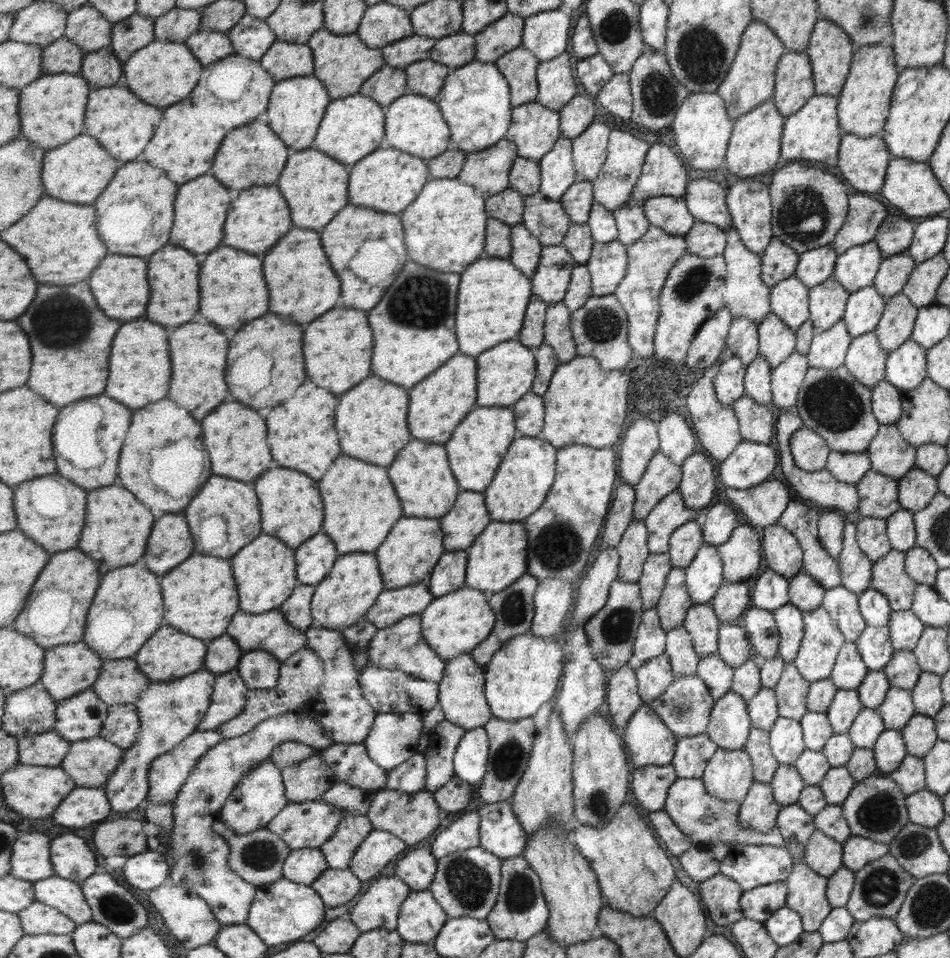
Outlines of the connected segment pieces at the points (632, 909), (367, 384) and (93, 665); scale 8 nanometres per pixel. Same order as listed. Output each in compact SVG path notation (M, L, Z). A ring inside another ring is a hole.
M625 803L611 822L603 826L577 824L570 832L572 843L592 862L600 880L605 903L613 910L643 919L649 917L672 889L675 868L651 826L641 818L639 810Z
M379 376L365 378L361 386L345 392L341 396L341 406L337 406L337 430L341 434L343 452L353 458L365 458L365 462L377 462L379 466L391 466L399 450L413 440L407 424L409 412L409 392L395 386Z
M77 642L55 646L47 649L45 668L40 680L40 686L47 689L57 701L71 698L87 689L93 688L102 673L105 660L100 658L87 643Z

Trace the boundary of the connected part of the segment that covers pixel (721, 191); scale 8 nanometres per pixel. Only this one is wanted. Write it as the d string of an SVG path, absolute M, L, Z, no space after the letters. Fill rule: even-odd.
M709 178L693 179L693 182L689 182L684 199L697 221L716 224L727 233L734 228L727 201L728 188L721 186L719 182L713 182Z

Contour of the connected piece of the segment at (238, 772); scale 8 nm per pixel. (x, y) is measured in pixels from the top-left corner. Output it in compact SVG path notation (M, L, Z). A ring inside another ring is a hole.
M303 709L264 720L251 732L224 739L209 749L197 762L195 770L173 802L175 824L169 848L175 859L175 867L171 868L169 881L200 895L222 925L246 924L259 888L231 870L228 840L213 830L212 826L220 820L225 803L239 785L241 777L269 760L277 745L289 741L301 742L322 752L334 743L324 733L323 727Z

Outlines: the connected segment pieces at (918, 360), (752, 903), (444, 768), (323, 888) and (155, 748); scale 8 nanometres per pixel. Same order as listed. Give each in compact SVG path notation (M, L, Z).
M910 338L904 340L895 350L888 351L884 362L884 379L899 392L916 388L926 377L925 351Z
M773 882L771 885L744 891L740 907L745 918L762 923L783 907L785 896L788 896L785 894L785 883Z
M445 720L430 734L430 746L425 752L428 762L428 780L425 790L432 793L449 784L455 776L454 758L466 728Z
M329 867L313 882L312 888L325 900L326 906L343 906L361 892L363 882L350 869L338 870Z
M207 668L175 681L151 681L134 705L140 714L141 732L136 745L125 749L118 769L109 777L106 793L115 812L131 812L149 796L151 762L176 748L200 728L212 705L216 675Z

